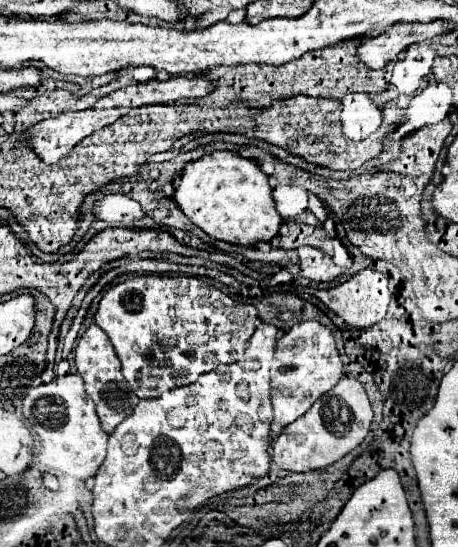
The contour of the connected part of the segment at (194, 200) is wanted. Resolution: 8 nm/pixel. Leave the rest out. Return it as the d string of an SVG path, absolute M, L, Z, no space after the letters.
M214 151L186 163L180 175L180 185L174 191L174 201L184 215L212 239L244 247L252 245L254 241L270 241L274 235L278 235L282 223L282 217L278 211L274 211L268 175L260 171L258 163L240 157L234 151Z

